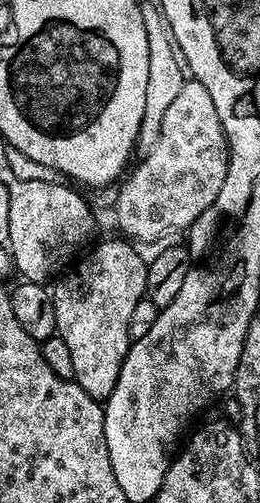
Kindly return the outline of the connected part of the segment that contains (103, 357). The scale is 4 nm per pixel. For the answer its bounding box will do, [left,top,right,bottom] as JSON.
[52,238,148,400]

